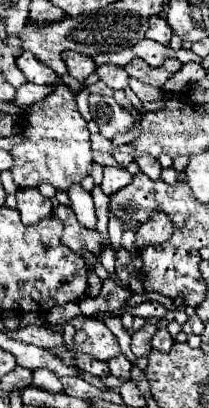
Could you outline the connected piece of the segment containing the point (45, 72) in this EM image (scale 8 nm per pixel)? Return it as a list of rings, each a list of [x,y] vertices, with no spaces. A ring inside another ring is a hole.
[[[22,52],[22,56],[18,58],[18,68],[32,84],[54,84],[58,80],[56,72],[46,64],[40,64],[30,52]]]

